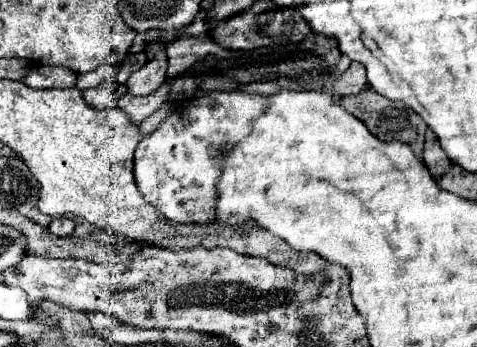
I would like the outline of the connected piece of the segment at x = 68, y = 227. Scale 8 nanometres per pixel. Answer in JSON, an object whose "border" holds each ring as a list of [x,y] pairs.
{"border":[[[58,218],[48,226],[48,232],[52,232],[54,236],[70,236],[74,232],[74,220]]]}

